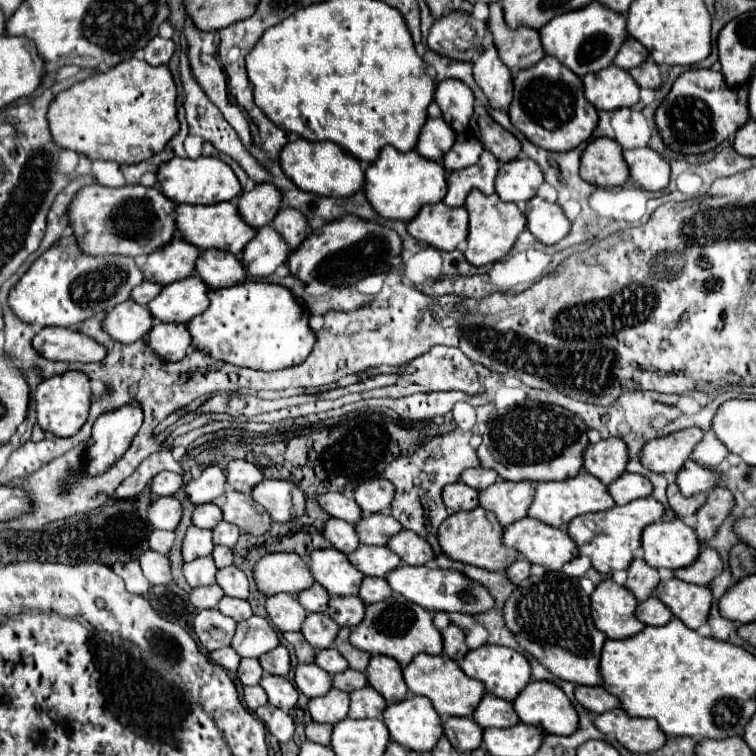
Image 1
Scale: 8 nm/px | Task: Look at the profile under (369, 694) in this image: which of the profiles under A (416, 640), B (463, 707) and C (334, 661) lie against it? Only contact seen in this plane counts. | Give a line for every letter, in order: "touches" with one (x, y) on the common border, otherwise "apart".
A: apart
B: apart
C: apart

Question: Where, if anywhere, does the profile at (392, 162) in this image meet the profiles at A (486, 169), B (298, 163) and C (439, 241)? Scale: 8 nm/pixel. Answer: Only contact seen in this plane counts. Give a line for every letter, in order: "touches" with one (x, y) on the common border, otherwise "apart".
A: touches (446, 186)
B: touches (363, 178)
C: touches (422, 207)

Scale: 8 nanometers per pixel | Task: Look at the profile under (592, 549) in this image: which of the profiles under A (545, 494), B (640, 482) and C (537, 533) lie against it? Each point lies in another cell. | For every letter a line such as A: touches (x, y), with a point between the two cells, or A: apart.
A: touches (588, 513)
B: touches (633, 499)
C: touches (572, 540)

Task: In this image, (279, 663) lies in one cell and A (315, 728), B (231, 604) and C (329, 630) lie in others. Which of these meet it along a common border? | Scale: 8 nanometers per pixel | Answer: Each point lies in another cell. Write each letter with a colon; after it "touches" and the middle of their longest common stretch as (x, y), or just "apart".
A: apart
B: apart
C: apart

